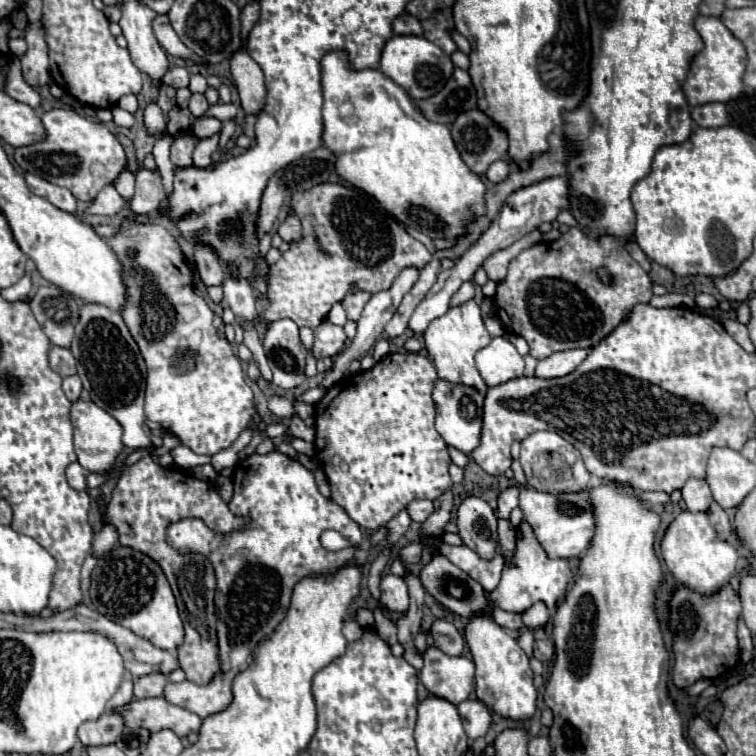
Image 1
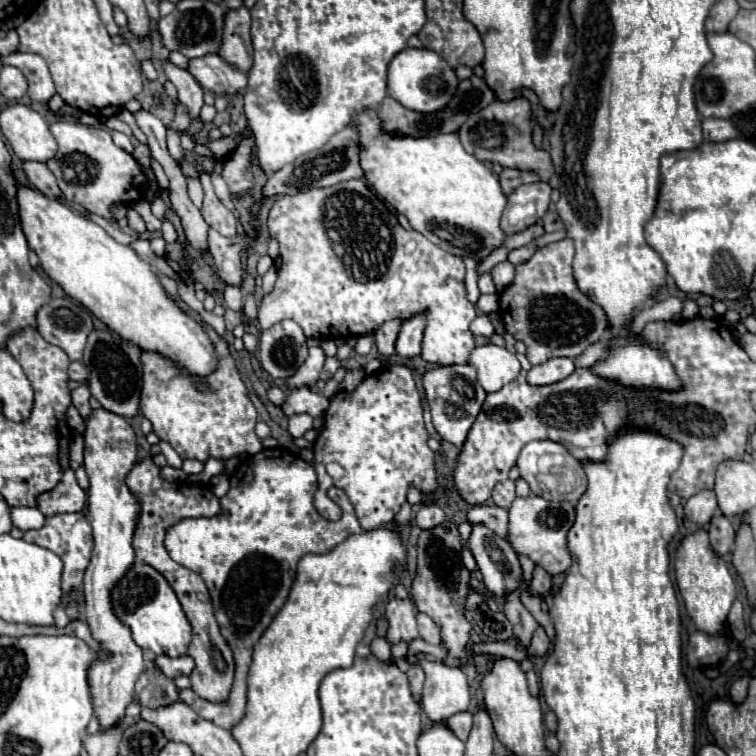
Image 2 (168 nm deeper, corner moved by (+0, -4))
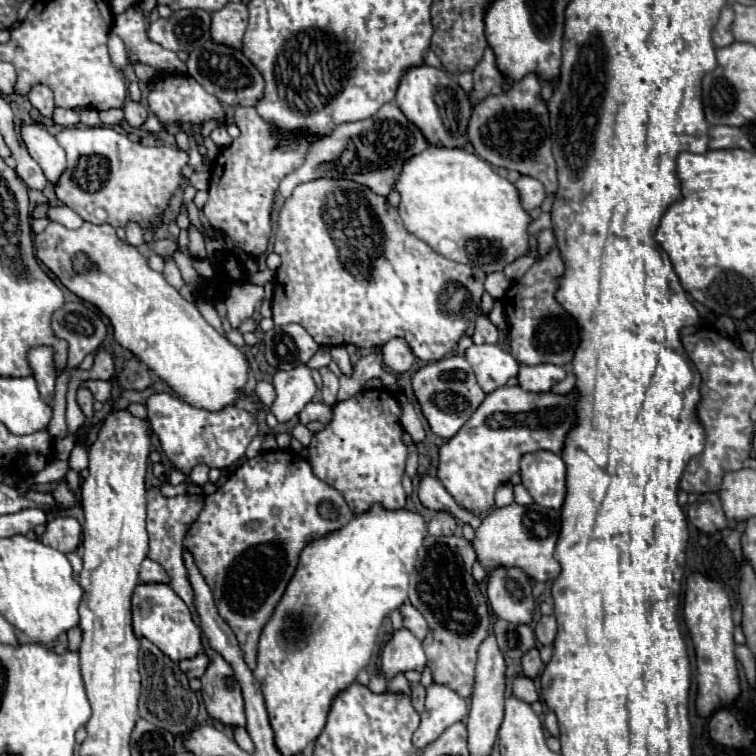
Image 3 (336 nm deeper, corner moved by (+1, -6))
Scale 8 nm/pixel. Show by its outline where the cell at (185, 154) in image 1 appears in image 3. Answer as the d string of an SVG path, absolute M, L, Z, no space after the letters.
M127 100L127 102L125 102L123 114L125 114L125 120L127 120L133 128L139 128L139 126L145 122L145 118L149 116L147 108L141 106L139 102L133 102L133 100Z

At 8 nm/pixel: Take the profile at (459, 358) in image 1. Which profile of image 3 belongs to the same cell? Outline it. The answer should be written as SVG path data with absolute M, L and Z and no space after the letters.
M311 180L309 184L299 184L293 190L293 196L285 200L281 212L279 212L279 220L277 220L277 232L275 232L275 246L273 250L281 256L281 268L275 272L275 288L273 288L273 320L277 326L283 324L291 324L297 322L301 324L313 338L317 344L321 346L339 346L339 344L355 344L359 348L381 348L385 342L389 342L391 338L399 336L403 338L409 348L413 350L413 354L423 360L423 362L437 362L445 356L449 356L459 338L467 332L471 320L473 320L473 312L479 310L481 304L481 296L485 292L483 282L485 282L485 272L481 272L479 268L467 266L467 264L459 264L453 262L441 254L437 254L435 250L431 250L423 240L415 238L411 232L405 230L401 218L399 218L399 210L393 208L387 198L377 196L375 192L371 192L369 188L365 188L363 184L357 184L353 180Z

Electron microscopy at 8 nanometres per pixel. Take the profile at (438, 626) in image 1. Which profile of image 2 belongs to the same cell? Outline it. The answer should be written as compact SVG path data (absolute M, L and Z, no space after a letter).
M418 614L416 616L418 620L418 630L420 630L420 638L426 640L428 644L442 644L442 636L440 636L440 630L438 630L438 624L426 616L426 614Z

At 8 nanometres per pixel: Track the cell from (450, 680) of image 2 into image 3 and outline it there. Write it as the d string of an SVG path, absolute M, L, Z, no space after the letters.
M431 684L427 688L427 700L425 710L421 714L421 724L413 734L413 746L417 750L423 750L427 744L437 740L437 736L441 736L445 728L449 728L459 720L465 720L467 712L469 712L467 702L457 692L441 684Z

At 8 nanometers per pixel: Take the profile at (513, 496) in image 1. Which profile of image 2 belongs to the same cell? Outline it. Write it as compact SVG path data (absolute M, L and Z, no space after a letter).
M504 480L504 482L498 482L492 490L492 500L496 506L500 508L510 508L510 504L514 502L516 498L516 492L514 492L514 482L512 480Z

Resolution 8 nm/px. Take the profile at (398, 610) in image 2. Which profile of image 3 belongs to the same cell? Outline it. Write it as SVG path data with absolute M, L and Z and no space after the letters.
M399 630L393 634L391 642L383 648L381 662L381 670L387 680L409 670L423 672L427 668L427 658L421 640L417 640L409 630Z

